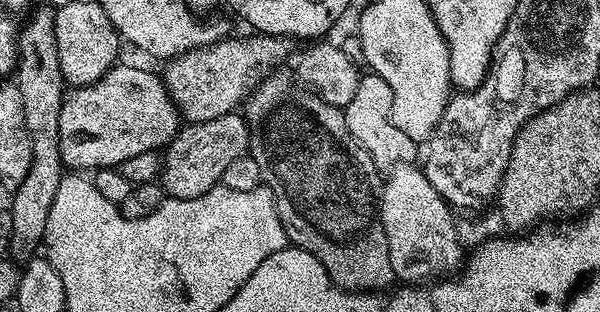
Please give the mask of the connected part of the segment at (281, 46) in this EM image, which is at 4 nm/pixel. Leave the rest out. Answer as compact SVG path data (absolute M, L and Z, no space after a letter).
M252 34L249 40L225 38L208 48L195 48L173 56L163 65L162 79L181 117L189 124L210 122L222 114L237 111L247 95L258 87L292 52L293 41L286 36Z

